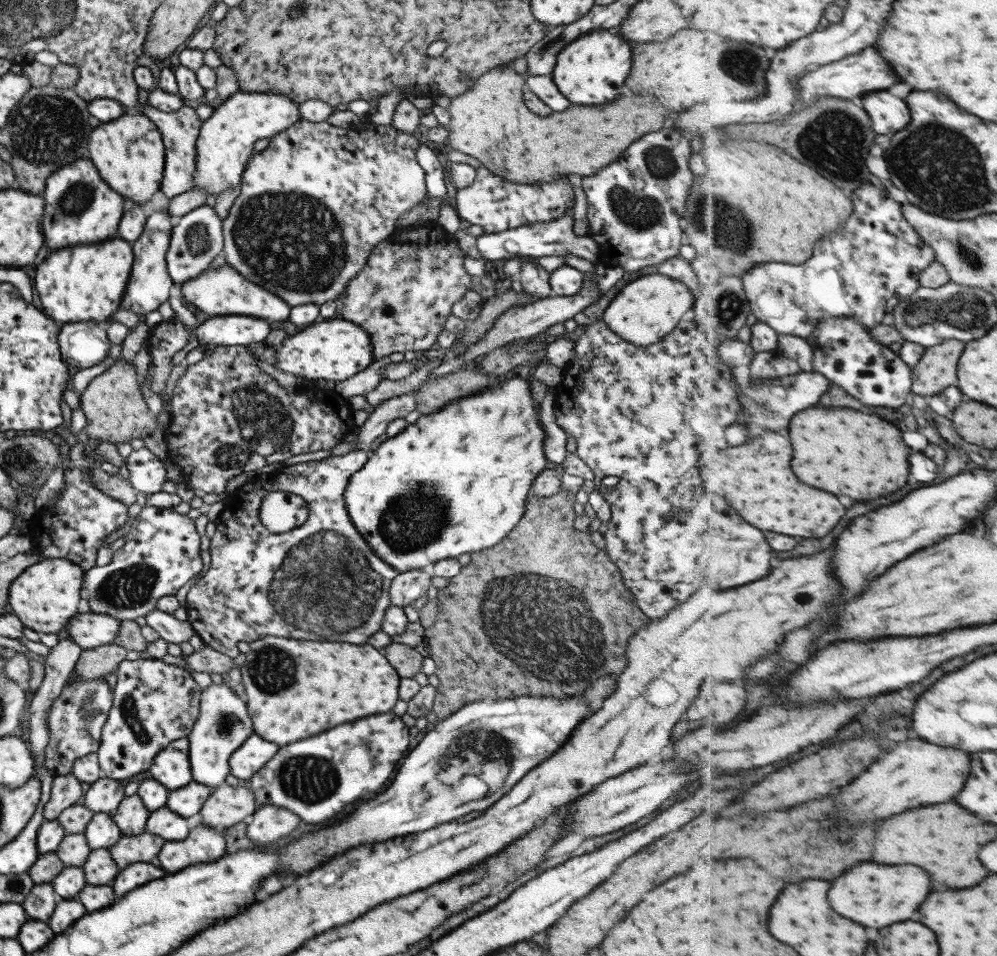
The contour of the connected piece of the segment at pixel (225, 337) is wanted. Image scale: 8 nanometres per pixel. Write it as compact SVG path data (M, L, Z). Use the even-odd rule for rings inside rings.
M221 315L205 319L196 325L197 342L214 346L260 346L269 334L269 324L253 316Z

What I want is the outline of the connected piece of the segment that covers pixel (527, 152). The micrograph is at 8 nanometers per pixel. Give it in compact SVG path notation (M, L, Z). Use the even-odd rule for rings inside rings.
M499 66L487 70L467 90L459 96L451 96L446 110L449 123L446 125L447 142L451 149L471 156L489 173L499 176L511 184L533 184L548 181L551 176L569 176L577 174L586 178L597 173L599 168L611 164L631 142L635 142L645 134L656 132L665 124L667 110L659 106L653 96L619 96L613 104L603 104L601 108L581 108L569 106L563 112L553 112L551 116L539 118L533 114L522 99L525 88L523 75L517 74L508 66Z

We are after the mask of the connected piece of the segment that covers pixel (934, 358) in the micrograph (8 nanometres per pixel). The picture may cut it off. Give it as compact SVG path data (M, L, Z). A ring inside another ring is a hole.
M949 339L926 350L923 358L912 369L912 392L915 396L929 398L941 394L947 386L953 386L957 378L957 364L965 344Z

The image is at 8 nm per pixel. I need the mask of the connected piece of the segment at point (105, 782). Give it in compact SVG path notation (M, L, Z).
M100 776L82 794L79 802L94 814L105 812L111 814L124 797L124 783Z

